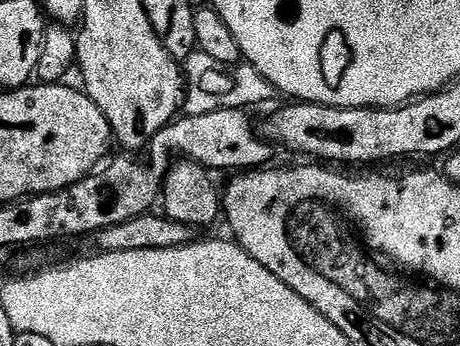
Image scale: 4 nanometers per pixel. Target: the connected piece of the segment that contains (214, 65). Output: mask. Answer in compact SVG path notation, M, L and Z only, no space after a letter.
M192 51L183 61L185 72L185 101L183 111L186 115L215 113L216 111L245 111L257 107L275 95L275 89L258 71L242 61L230 66L215 61L202 51Z

